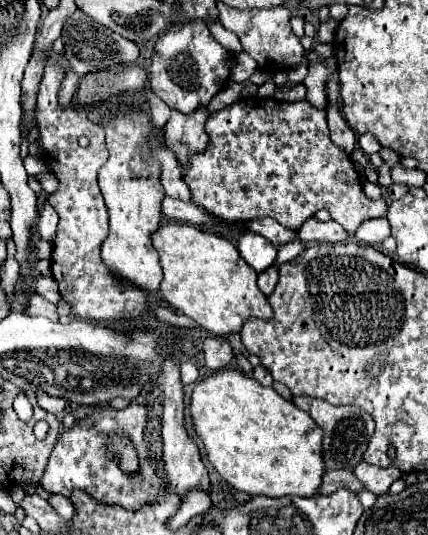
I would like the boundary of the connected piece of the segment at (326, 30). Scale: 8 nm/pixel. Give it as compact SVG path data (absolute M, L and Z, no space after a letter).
M330 18L326 24L320 24L320 28L318 28L318 40L320 40L322 44L326 44L326 42L332 42L336 26L338 26L338 22L336 22L334 18Z

